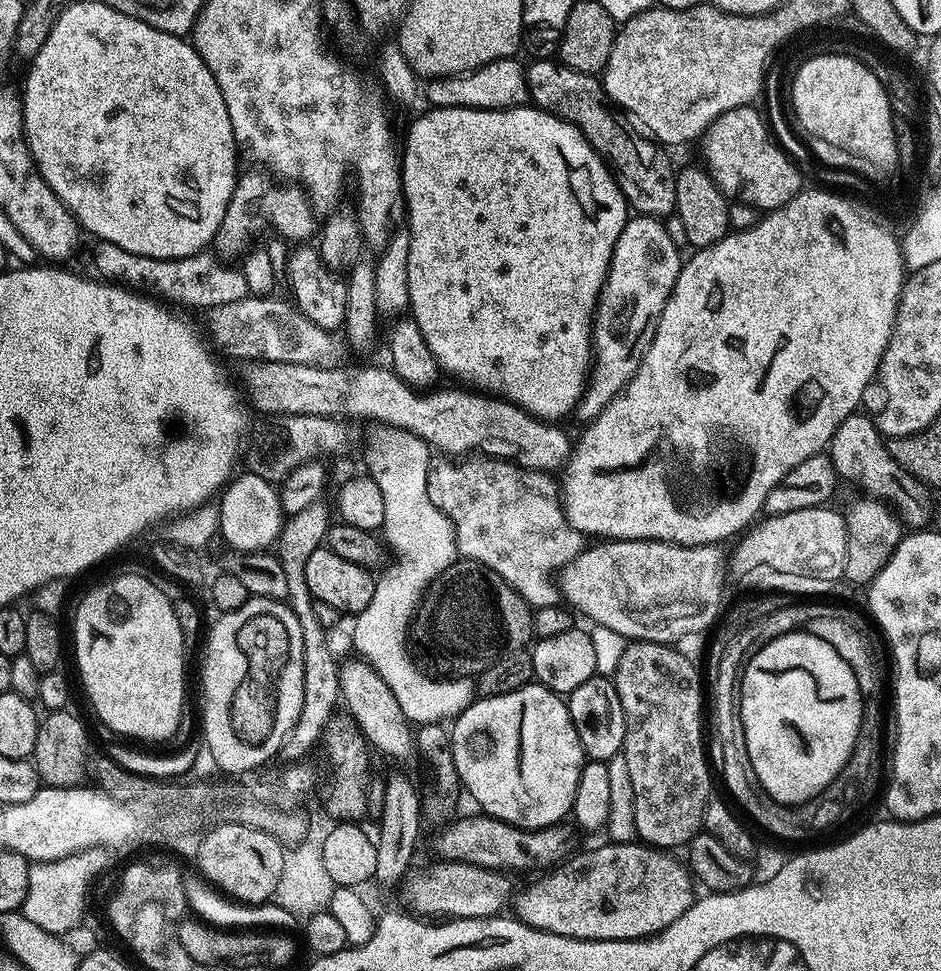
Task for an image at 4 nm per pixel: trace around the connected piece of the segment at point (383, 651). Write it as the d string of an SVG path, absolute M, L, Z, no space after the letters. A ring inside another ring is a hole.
M376 426L376 427L373 427L373 428L376 428L376 429L374 429L373 432L369 434L369 436L368 436L368 449L366 449L365 452L364 452L365 458L368 459L368 468L366 468L366 472L367 472L367 475L372 477L372 480L374 482L378 482L378 490L382 490L382 502L386 502L386 514L384 515L384 527L382 529L382 536L383 535L385 536L385 537L383 536L383 539L386 541L386 544L387 544L386 539L388 539L388 544L389 544L390 547L392 547L393 564L390 565L389 568L386 569L384 573L382 573L382 574L379 573L379 575L376 576L376 589L374 590L374 598L370 598L370 606L366 606L366 610L362 610L361 612L355 613L354 620L356 620L356 625L354 625L353 628L352 628L352 644L353 644L354 647L356 647L355 655L357 657L360 657L360 658L363 658L363 659L367 660L368 663L372 665L372 669L374 671L376 671L376 673L379 674L379 676L381 678L384 679L384 681L386 682L386 686L390 686L390 690L394 694L394 698L398 698L398 706L402 706L402 714L406 714L406 718L410 722L419 722L420 724L438 724L438 723L441 723L441 722L452 722L452 721L455 721L457 716L461 716L461 714L463 714L464 711L466 711L469 708L469 706L472 705L472 701L473 701L474 697L477 695L475 683L473 683L473 681L471 679L469 679L469 677L467 677L467 676L457 676L455 678L435 678L436 680L431 680L431 678L428 677L427 674L424 673L422 669L416 668L415 662L412 661L411 654L408 653L408 644L409 644L409 640L410 640L410 625L411 625L411 623L412 623L412 621L415 617L417 608L419 608L419 606L420 606L421 600L423 600L423 598L424 598L424 593L429 591L429 589L431 589L431 587L432 587L432 583L434 583L434 581L436 581L439 578L439 576L441 576L442 573L444 573L444 571L446 571L446 569L448 569L448 567L450 567L450 565L458 559L458 553L457 553L457 550L456 550L456 531L454 530L454 526L450 522L450 518L446 514L442 514L442 510L438 510L438 506L434 506L434 502L430 502L430 494L428 493L428 490L429 490L428 477L430 475L430 464L429 464L429 468L428 468L428 452L430 453L429 445L425 444L424 441L421 440L419 436L414 435L414 433L412 433L412 432L407 432L406 430L404 430L402 428L394 428L394 427L391 427L391 426Z

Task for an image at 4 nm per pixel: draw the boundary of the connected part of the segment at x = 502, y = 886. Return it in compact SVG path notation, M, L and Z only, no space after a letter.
M457 860L436 862L425 872L413 871L404 877L404 900L413 913L421 917L455 918L457 920L481 920L484 916L494 916L505 911L504 903L509 903L514 887L507 875L493 868L483 868L473 864L459 864Z

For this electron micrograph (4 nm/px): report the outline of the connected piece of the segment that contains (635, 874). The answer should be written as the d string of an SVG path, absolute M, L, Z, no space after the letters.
M640 842L607 843L577 856L569 855L563 862L545 871L548 873L541 880L526 885L521 892L519 889L514 896L515 919L531 928L575 940L642 940L645 936L655 936L670 926L674 918L682 918L682 914L686 914L694 902L694 880L689 869L672 857L675 855Z

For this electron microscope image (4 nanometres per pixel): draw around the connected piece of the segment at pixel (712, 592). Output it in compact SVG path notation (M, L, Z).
M610 539L593 544L596 545L585 547L558 573L559 595L577 613L580 611L582 615L589 616L593 625L614 630L629 641L672 644L680 642L676 640L683 636L696 636L708 627L709 631L721 619L720 595L724 592L724 580L726 584L726 556L719 552L721 549L717 545L686 546L661 540Z

